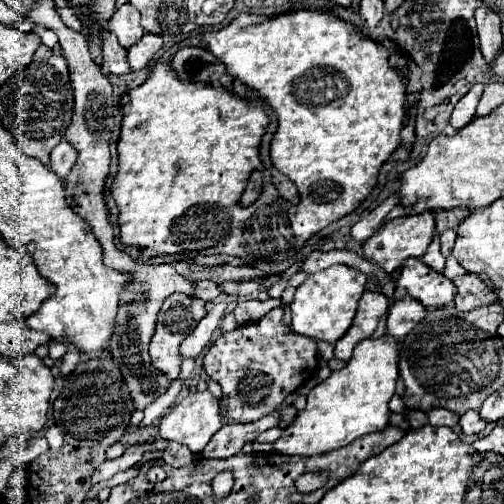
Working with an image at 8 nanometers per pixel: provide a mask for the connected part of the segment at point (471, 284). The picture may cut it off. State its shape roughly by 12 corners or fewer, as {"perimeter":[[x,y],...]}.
{"perimeter":[[475,274],[455,278],[455,308],[469,312],[497,300]]}

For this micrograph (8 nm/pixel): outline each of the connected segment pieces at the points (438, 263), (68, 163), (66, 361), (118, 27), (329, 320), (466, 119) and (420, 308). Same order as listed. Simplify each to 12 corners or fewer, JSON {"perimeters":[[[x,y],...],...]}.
{"perimeters":[[[439,236],[433,238],[423,260],[433,270],[443,272],[445,258],[439,252]],[[63,138],[51,152],[51,170],[65,178],[75,164],[75,148]],[[75,348],[61,360],[61,372],[69,374],[77,362],[81,360],[79,352]],[[123,4],[111,16],[109,32],[123,48],[145,36],[139,12]],[[345,264],[297,288],[293,332],[337,342],[367,276]],[[475,84],[455,106],[451,126],[463,128],[475,118],[483,84]],[[411,296],[393,302],[387,334],[401,340],[427,308]]]}

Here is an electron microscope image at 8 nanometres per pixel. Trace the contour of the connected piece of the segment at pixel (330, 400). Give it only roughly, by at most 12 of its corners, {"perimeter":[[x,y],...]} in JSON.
{"perimeter":[[389,336],[363,340],[273,450],[313,456],[383,430],[399,378]]}

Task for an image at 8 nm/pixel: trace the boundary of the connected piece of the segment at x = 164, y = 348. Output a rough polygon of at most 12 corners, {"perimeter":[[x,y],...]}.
{"perimeter":[[171,294],[149,344],[151,364],[171,382],[179,346],[207,314],[205,302]]}

